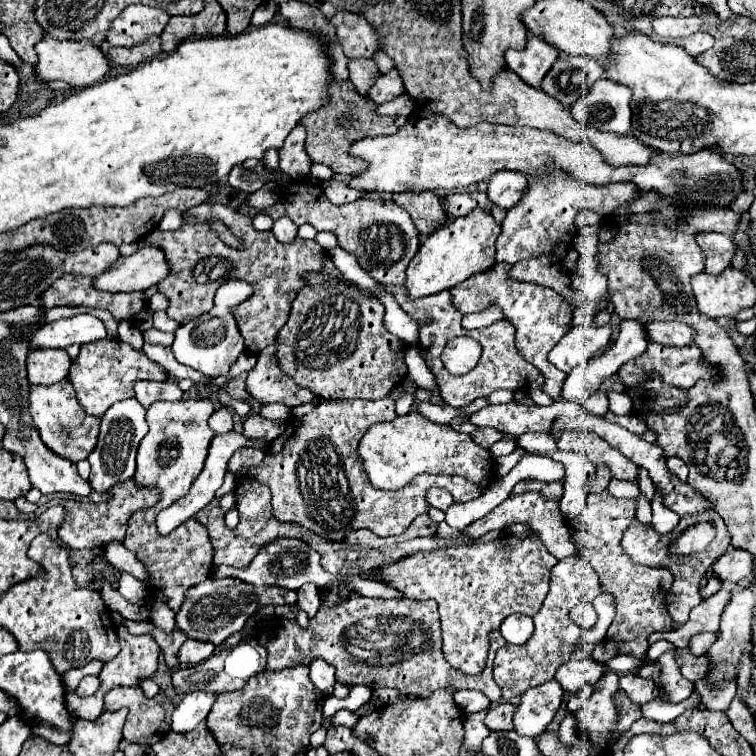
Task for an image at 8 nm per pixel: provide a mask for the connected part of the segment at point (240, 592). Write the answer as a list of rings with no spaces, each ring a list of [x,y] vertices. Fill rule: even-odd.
[[[209,577],[207,581],[191,587],[185,595],[185,601],[177,613],[177,629],[185,631],[189,639],[199,641],[211,641],[215,645],[221,645],[229,635],[239,631],[247,617],[255,613],[257,599],[253,585],[247,585],[243,581],[235,581],[233,577]]]

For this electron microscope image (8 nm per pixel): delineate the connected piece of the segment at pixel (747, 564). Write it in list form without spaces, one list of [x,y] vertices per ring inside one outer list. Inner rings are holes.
[[[731,547],[723,557],[719,557],[719,561],[715,561],[713,571],[721,581],[731,581],[737,583],[745,577],[751,577],[755,565],[755,561],[751,559],[749,553],[745,553],[743,549],[735,549]]]

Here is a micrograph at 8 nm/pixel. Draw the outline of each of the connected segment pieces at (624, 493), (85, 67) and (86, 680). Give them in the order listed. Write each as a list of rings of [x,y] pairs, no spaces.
[[[611,479],[611,485],[607,487],[607,491],[611,491],[615,497],[635,498],[640,493],[640,487],[637,481],[619,481],[619,479]]]
[[[45,35],[35,45],[35,51],[39,57],[39,61],[35,65],[35,77],[41,81],[59,81],[61,79],[73,87],[89,87],[93,83],[99,83],[109,69],[109,63],[107,63],[105,55],[101,53],[101,49],[95,47],[87,39],[85,41],[59,41],[59,39]]]
[[[87,675],[87,677],[83,677],[83,681],[75,689],[75,693],[79,697],[89,697],[89,695],[95,693],[95,689],[99,689],[99,677],[97,675]]]

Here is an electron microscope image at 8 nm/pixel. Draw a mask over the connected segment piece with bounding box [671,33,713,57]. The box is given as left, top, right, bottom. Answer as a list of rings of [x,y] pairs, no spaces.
[[[695,33],[691,37],[685,37],[685,39],[675,39],[671,43],[677,43],[681,45],[691,57],[697,57],[699,53],[707,51],[711,45],[713,45],[713,37],[707,35],[707,33]]]

